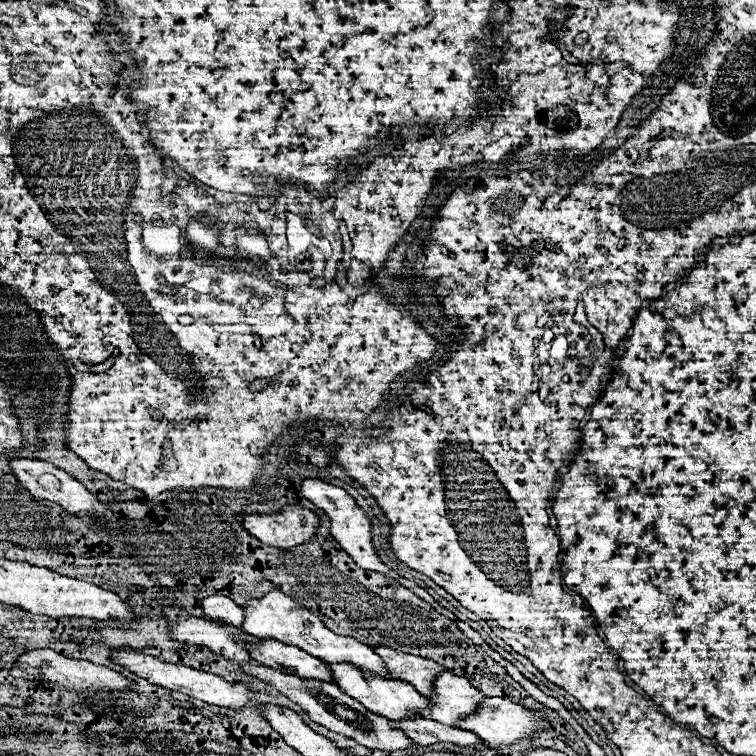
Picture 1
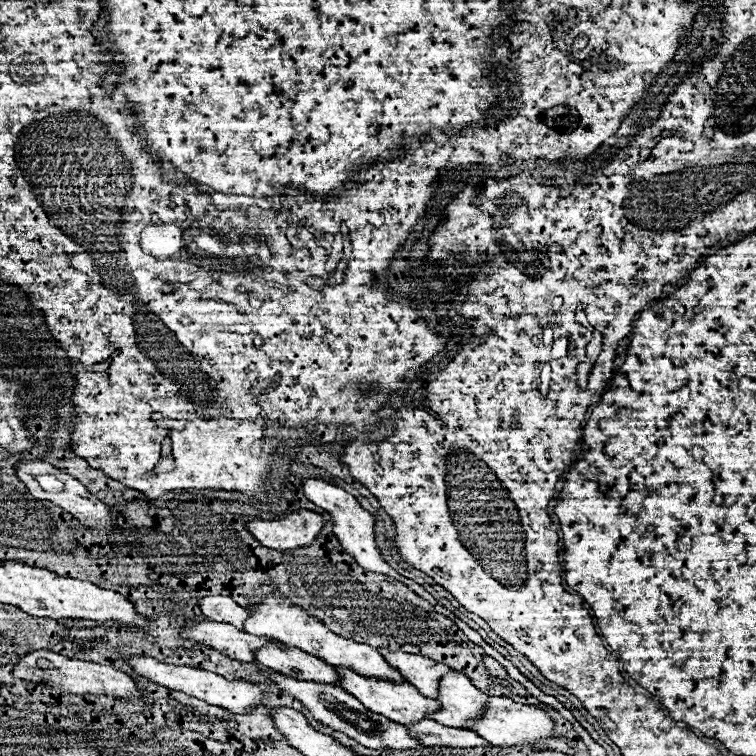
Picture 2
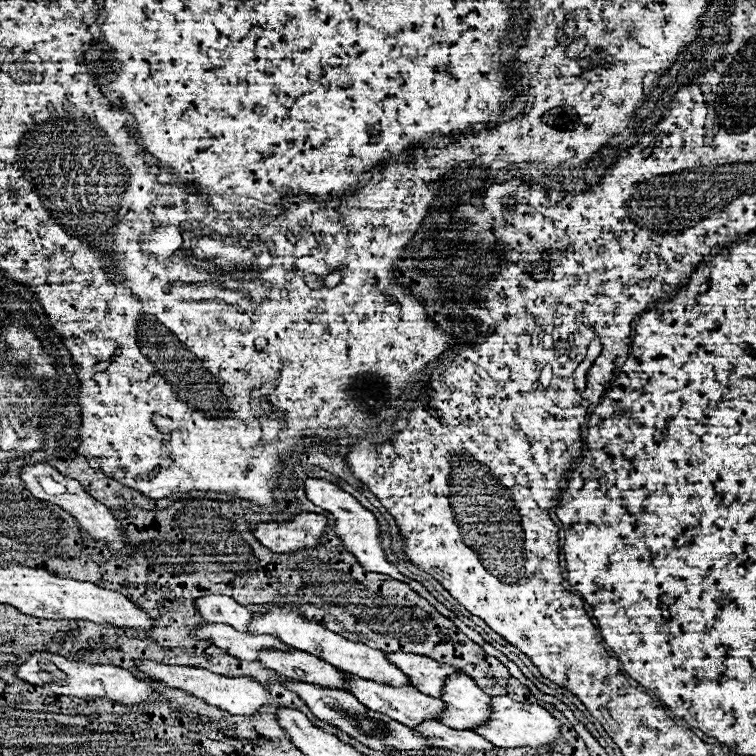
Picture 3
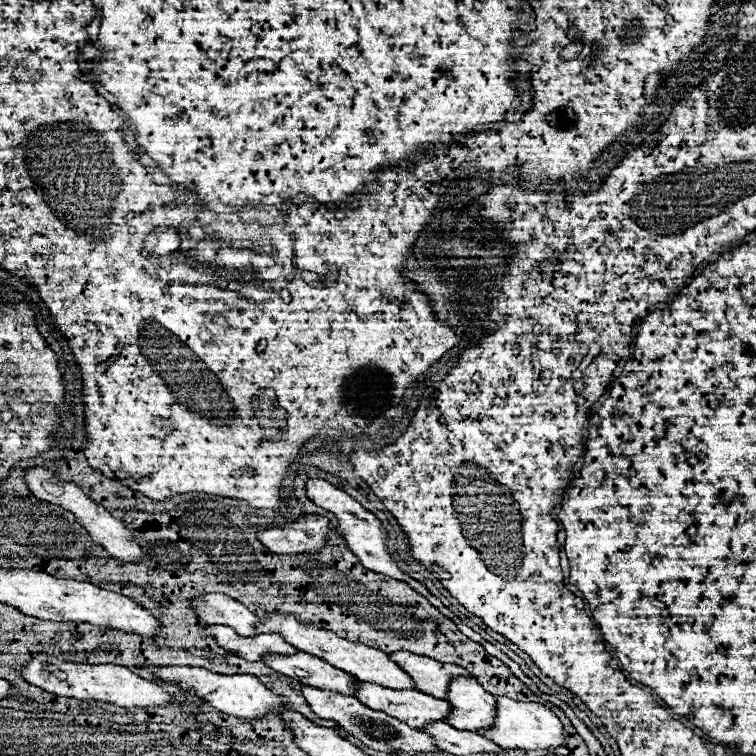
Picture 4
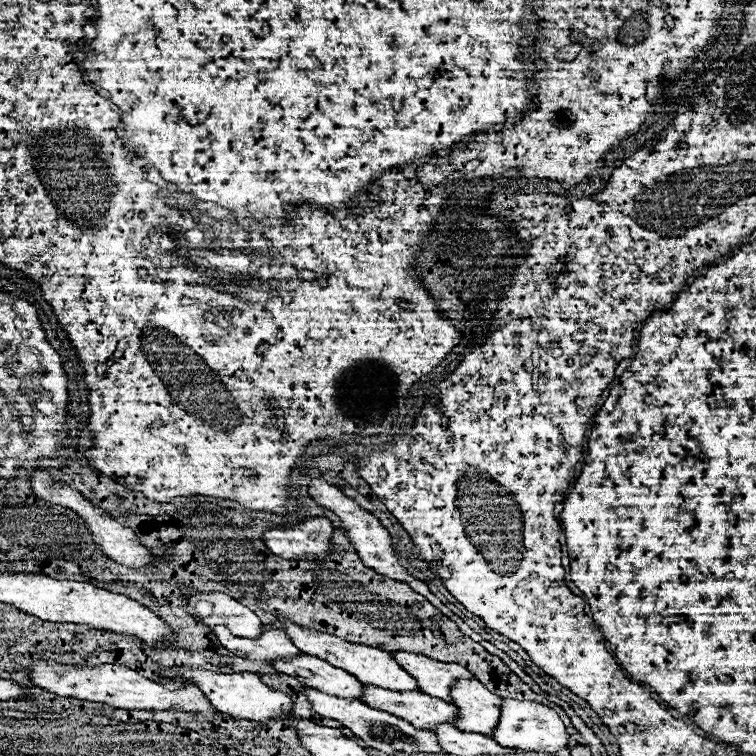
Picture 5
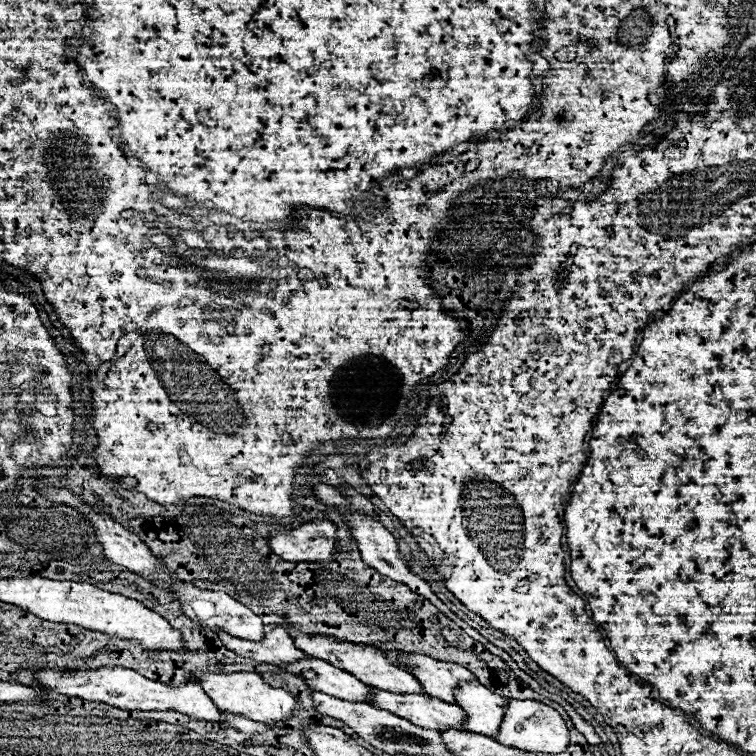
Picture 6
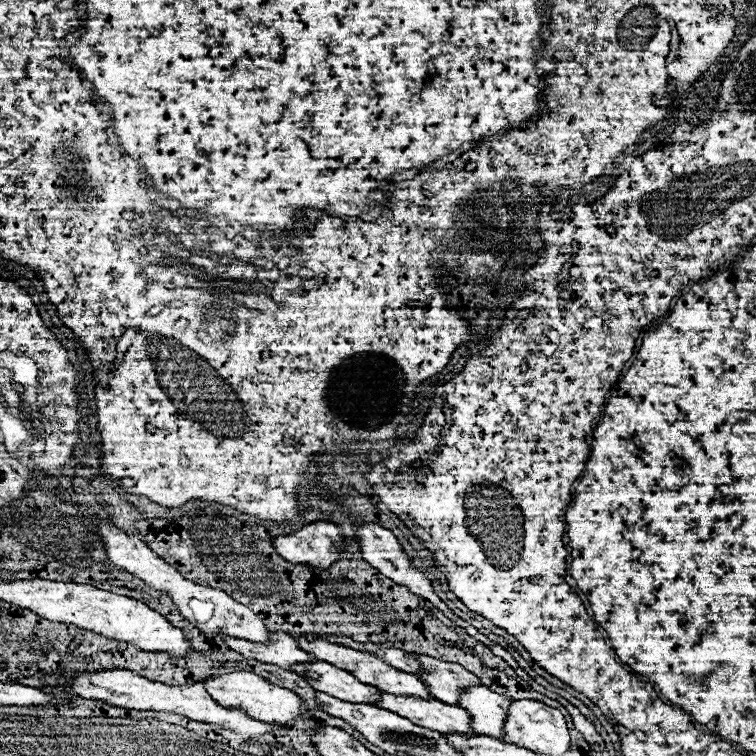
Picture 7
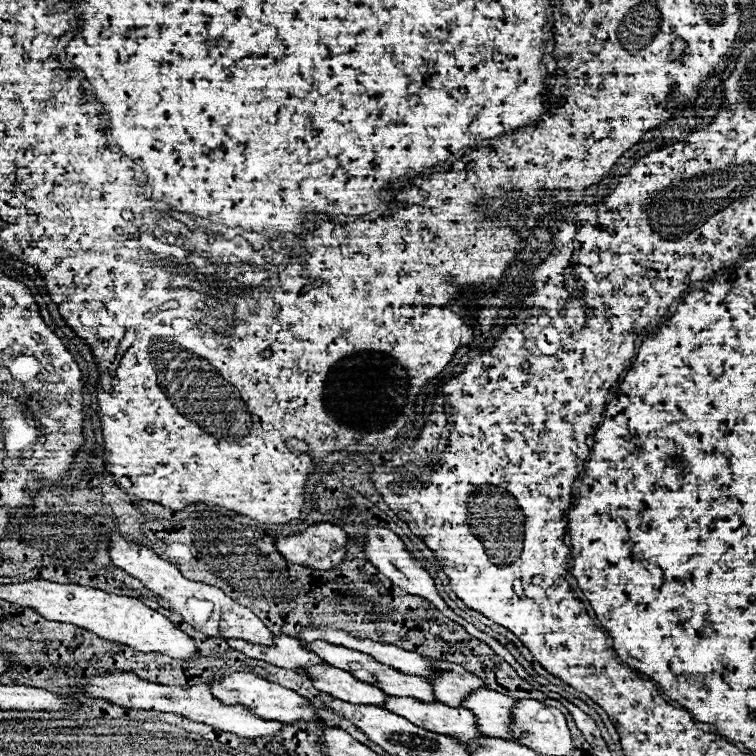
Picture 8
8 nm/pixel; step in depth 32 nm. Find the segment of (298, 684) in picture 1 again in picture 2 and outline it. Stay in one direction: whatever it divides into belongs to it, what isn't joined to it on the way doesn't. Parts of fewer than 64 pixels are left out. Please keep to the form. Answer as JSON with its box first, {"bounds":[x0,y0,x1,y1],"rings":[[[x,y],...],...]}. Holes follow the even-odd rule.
{"bounds":[270,672,422,752],"rings":[[[272,672],[270,678],[288,694],[292,694],[296,700],[300,700],[310,714],[314,716],[314,720],[358,740],[362,746],[372,748],[372,750],[380,750],[380,752],[394,752],[394,750],[410,750],[410,748],[422,748],[422,742],[418,738],[414,738],[406,726],[388,720],[382,714],[370,712],[366,710],[356,698],[352,698],[352,694],[348,694],[344,688],[340,686],[320,686],[316,682],[300,682],[296,678],[288,678],[282,674]]]}

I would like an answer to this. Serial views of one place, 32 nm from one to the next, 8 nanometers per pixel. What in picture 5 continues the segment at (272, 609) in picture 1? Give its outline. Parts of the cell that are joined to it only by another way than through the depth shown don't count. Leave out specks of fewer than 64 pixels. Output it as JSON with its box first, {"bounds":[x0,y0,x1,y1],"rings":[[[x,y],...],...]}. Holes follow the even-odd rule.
{"bounds":[268,620,420,692],"rings":[[[290,620],[272,622],[268,626],[286,630],[288,638],[292,638],[292,642],[298,650],[304,650],[304,654],[312,654],[316,658],[324,658],[326,662],[332,662],[332,666],[340,666],[342,670],[348,670],[348,674],[356,674],[356,678],[360,678],[360,682],[364,682],[364,684],[380,686],[380,688],[386,688],[386,690],[408,690],[408,692],[420,690],[416,680],[390,658],[390,652],[384,652],[380,648],[372,648],[372,646],[364,646],[364,644],[346,642],[346,640],[342,640],[338,636],[332,636],[332,634],[326,634],[326,632],[304,630]]]}

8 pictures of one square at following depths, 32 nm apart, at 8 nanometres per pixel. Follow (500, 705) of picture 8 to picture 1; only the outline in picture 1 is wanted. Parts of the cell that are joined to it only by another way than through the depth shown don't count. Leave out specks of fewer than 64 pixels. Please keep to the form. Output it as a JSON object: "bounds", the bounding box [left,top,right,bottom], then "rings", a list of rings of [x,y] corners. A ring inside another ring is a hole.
{"bounds":[422,672,484,726],"rings":[[[444,672],[436,678],[436,690],[432,696],[436,706],[422,712],[424,718],[436,720],[446,726],[458,726],[468,714],[476,714],[484,702],[484,694],[476,690],[466,678]]]}

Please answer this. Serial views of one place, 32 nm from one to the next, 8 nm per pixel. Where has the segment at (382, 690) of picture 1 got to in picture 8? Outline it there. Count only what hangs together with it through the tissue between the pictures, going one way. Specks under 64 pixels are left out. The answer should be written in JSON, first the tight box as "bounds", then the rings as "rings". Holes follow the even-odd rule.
{"bounds":[384,696,486,742],"rings":[[[388,696],[384,708],[392,710],[394,714],[400,714],[402,718],[408,718],[412,724],[424,730],[456,736],[462,742],[486,738],[482,732],[478,732],[476,716],[464,708],[452,708],[440,702],[426,704],[414,698],[396,698],[396,696]]]}

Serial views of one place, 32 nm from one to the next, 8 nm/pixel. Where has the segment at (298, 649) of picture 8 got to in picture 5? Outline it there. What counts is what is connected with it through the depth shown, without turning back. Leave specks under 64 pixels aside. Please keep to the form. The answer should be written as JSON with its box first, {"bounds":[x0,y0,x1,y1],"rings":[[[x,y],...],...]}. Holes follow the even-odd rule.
{"bounds":[210,626,302,662],"rings":[[[212,626],[210,628],[220,644],[238,654],[240,658],[248,658],[248,660],[262,660],[262,662],[274,662],[274,660],[290,660],[300,656],[302,652],[288,640],[288,636],[284,634],[284,630],[268,630],[262,634],[262,638],[236,638],[234,634],[230,634],[224,626]]]}

